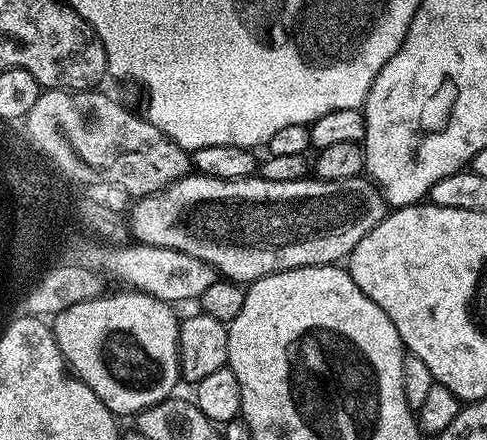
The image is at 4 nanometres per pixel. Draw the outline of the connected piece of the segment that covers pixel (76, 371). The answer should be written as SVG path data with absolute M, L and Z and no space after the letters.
M149 291L107 292L84 303L76 303L52 318L54 338L67 366L74 376L87 385L97 397L103 398L111 413L137 415L143 409L166 400L180 385L178 363L178 326L180 317L173 313L171 302L161 301Z

